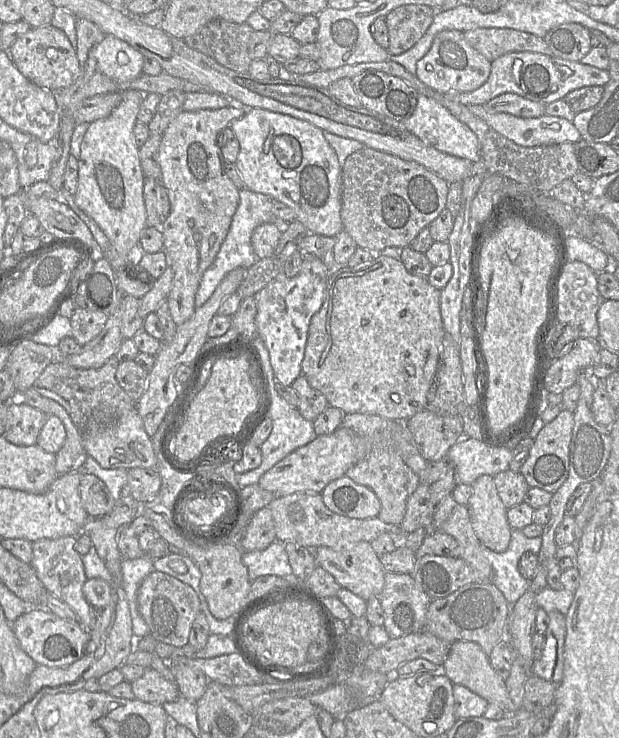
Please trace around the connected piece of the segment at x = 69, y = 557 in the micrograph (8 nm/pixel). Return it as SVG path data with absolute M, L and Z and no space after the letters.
M64 536L57 539L40 539L32 543L33 567L37 577L43 583L47 592L68 604L76 613L78 622L87 630L93 628L95 615L91 605L83 594L83 585L87 579L82 562L82 556L75 550L76 536Z

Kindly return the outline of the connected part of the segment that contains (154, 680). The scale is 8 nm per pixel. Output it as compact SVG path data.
M145 668L142 676L131 682L131 689L136 699L151 704L163 705L180 697L177 684L168 681L153 668Z

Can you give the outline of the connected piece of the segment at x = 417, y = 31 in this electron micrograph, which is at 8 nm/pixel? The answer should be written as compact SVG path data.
M418 4L399 6L389 12L384 17L389 55L400 55L413 47L431 25L435 12L427 5Z

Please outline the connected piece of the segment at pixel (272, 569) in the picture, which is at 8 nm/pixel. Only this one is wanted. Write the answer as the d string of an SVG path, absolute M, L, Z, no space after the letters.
M275 540L266 549L243 552L242 561L248 569L251 582L265 575L288 577L293 575L285 543Z

